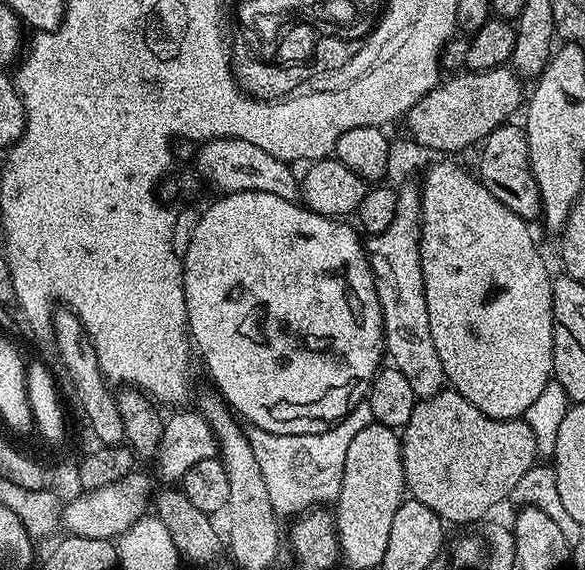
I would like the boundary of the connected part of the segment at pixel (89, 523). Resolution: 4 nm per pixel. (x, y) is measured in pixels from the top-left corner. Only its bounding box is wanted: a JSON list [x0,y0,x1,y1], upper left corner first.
[61,471,152,541]

